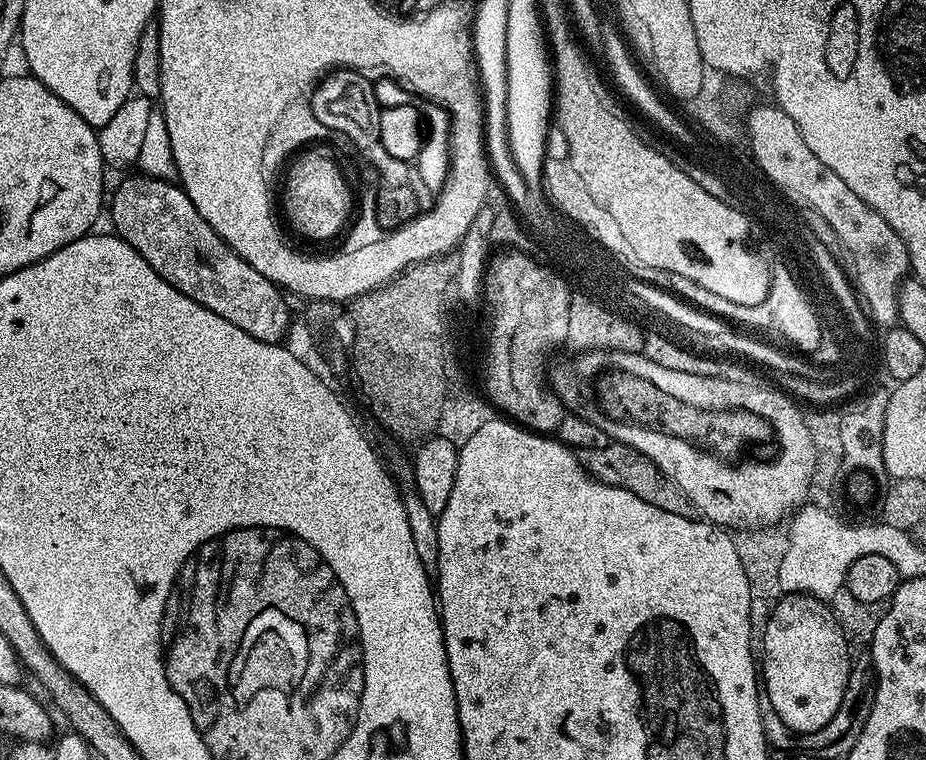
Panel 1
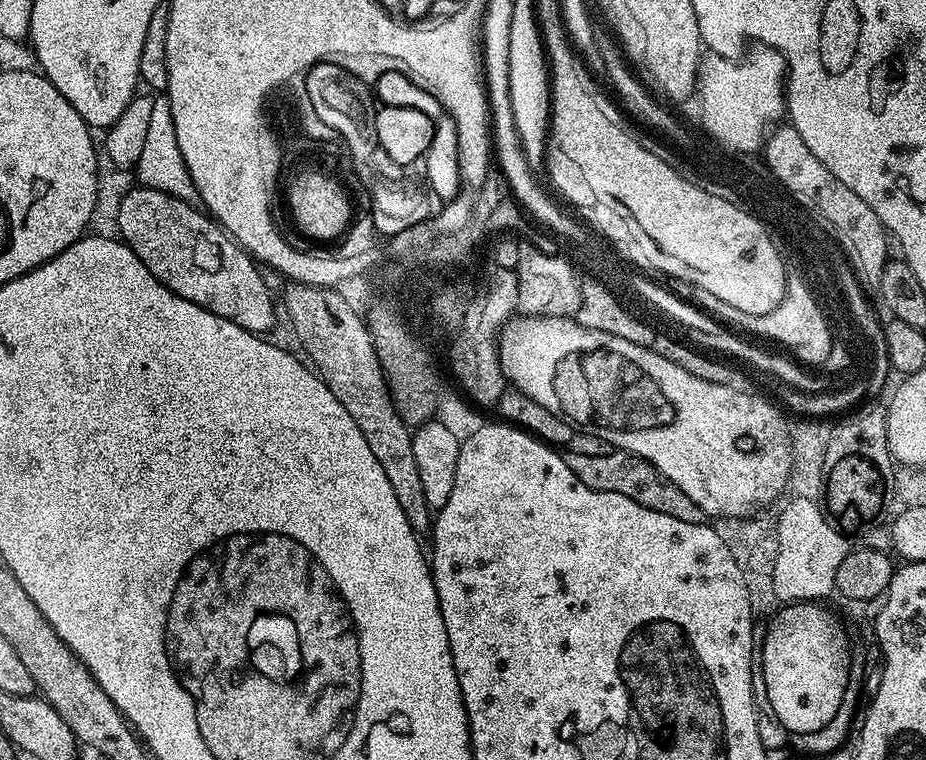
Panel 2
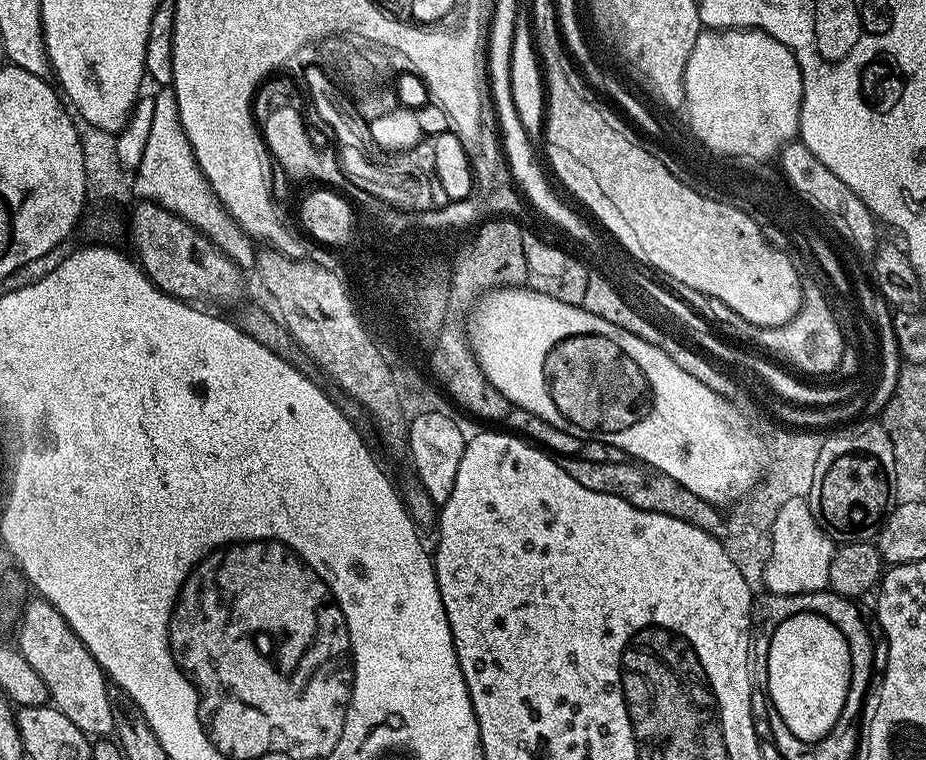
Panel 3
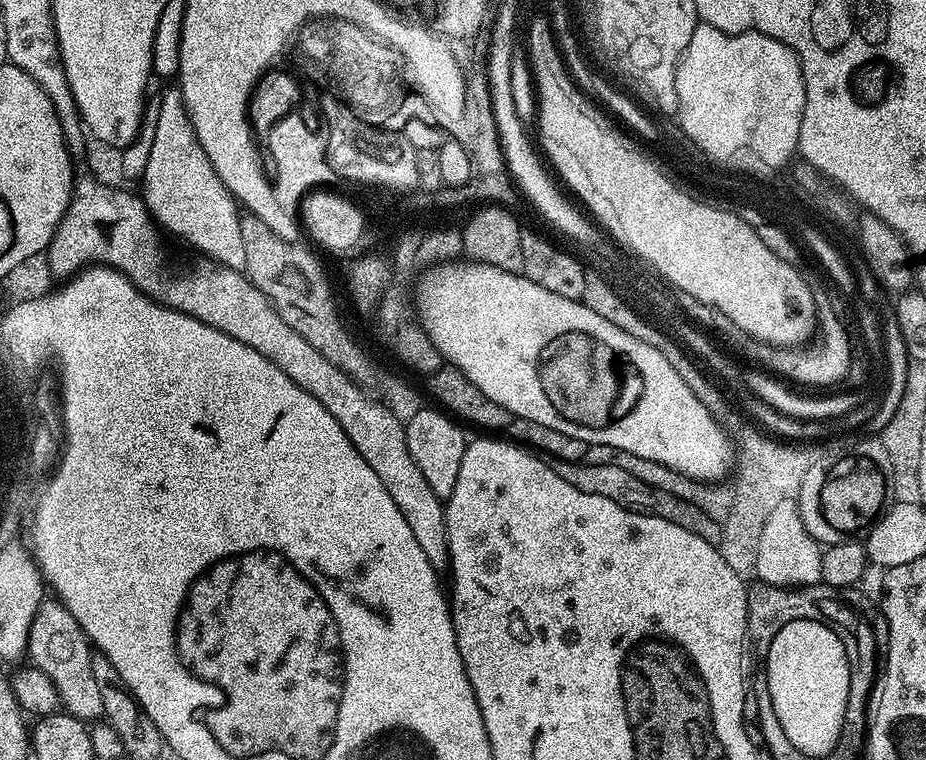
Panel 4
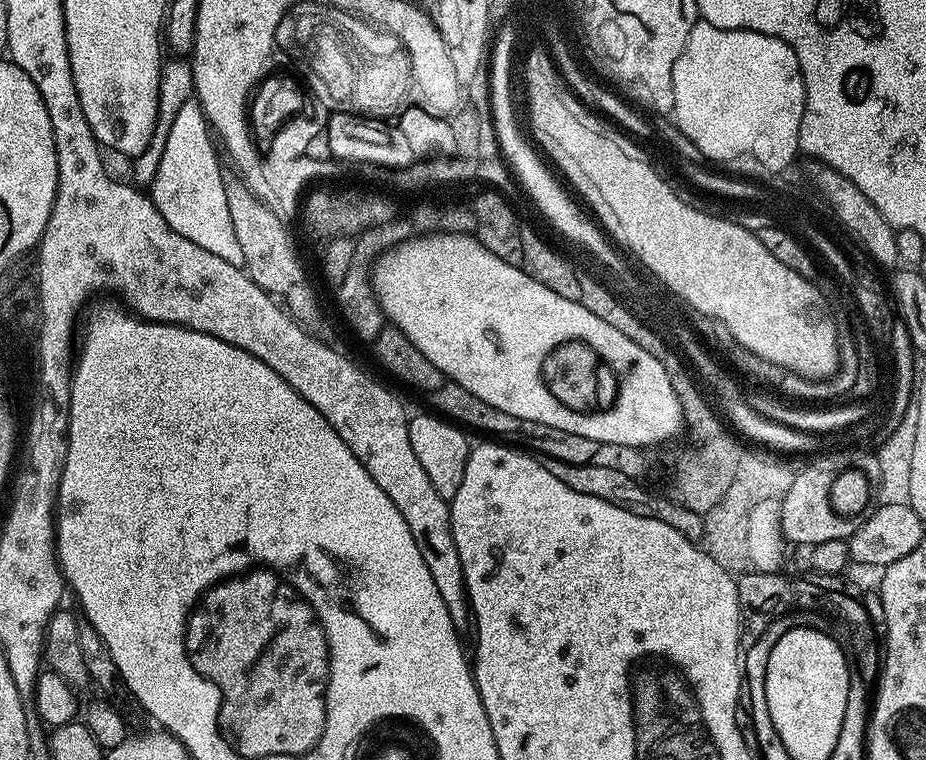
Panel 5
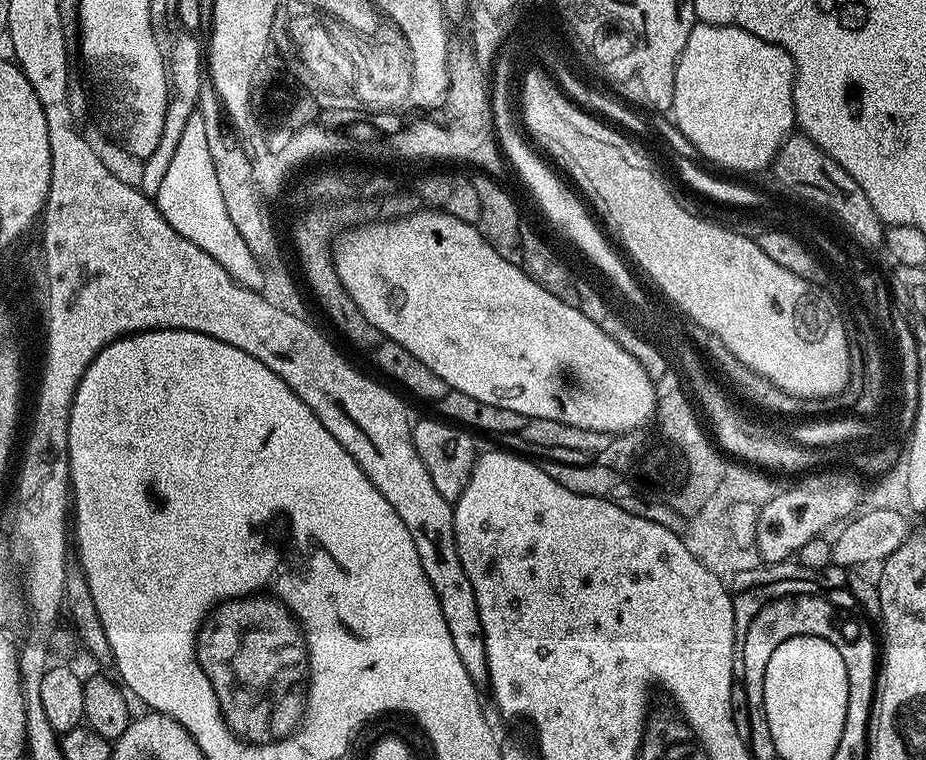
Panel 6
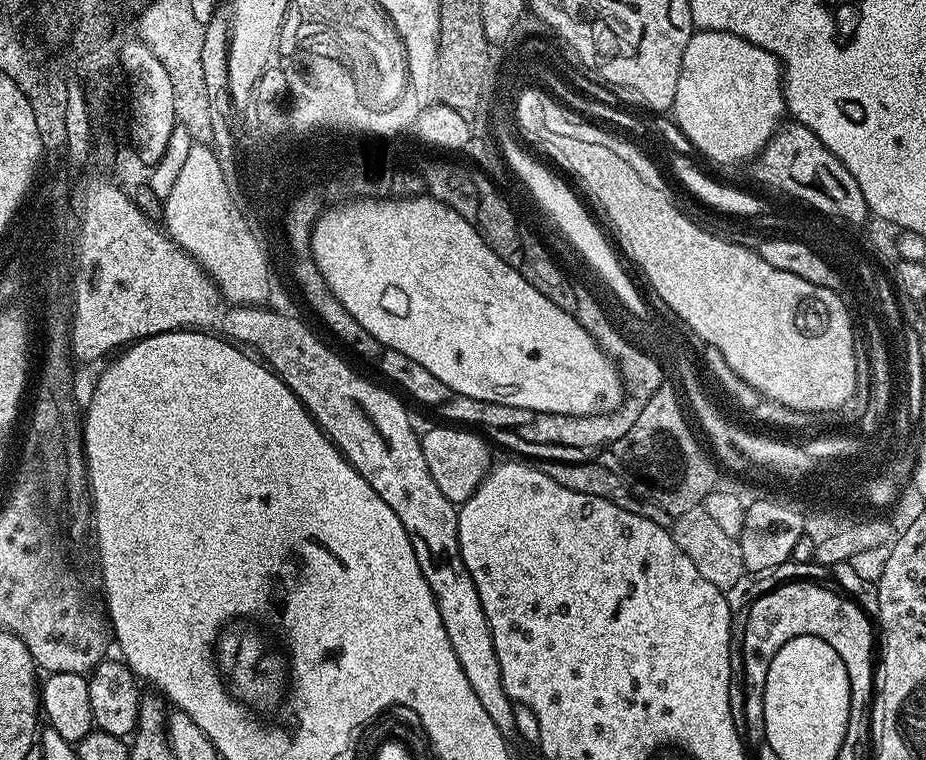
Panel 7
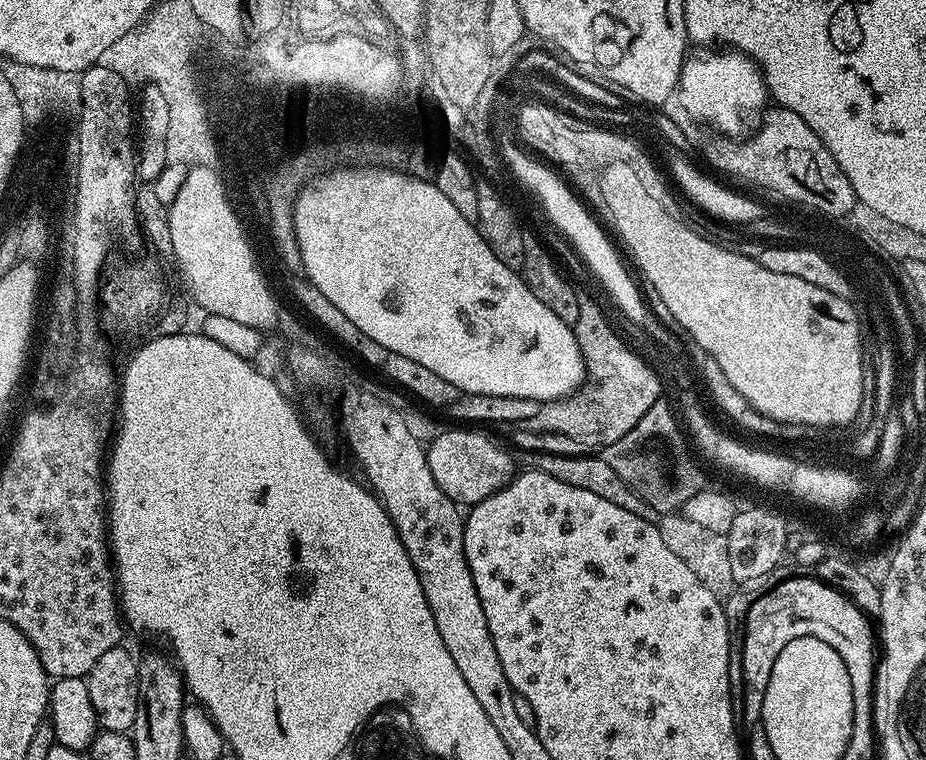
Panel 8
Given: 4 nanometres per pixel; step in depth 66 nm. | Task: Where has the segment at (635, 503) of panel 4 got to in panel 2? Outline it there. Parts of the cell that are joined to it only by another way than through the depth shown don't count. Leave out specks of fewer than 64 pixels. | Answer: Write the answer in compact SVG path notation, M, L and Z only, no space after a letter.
M613 450L610 454L574 454L568 452L564 456L566 466L574 470L578 482L590 486L590 490L609 492L610 494L622 494L625 498L631 498L638 502L638 506L646 506L646 510L658 510L658 514L670 514L670 518L678 518L678 522L705 523L706 517L702 506L698 506L670 478L666 478L650 462L646 462L641 456L635 456L629 452Z

